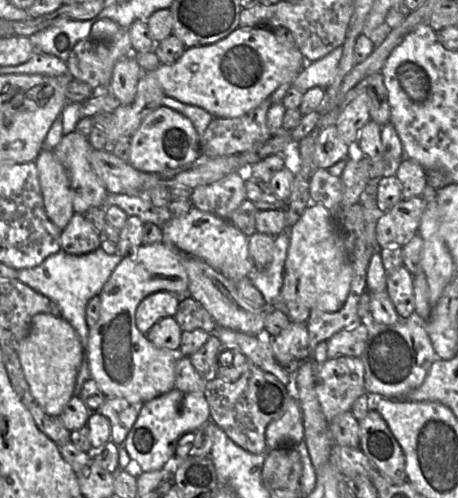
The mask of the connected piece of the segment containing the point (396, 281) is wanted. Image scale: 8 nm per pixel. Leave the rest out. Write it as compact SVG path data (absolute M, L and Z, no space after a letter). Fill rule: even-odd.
M404 266L387 273L386 290L400 319L408 319L415 310L413 275Z

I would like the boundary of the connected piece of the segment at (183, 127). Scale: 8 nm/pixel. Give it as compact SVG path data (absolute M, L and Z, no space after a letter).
M160 106L148 114L130 137L128 163L146 173L158 173L193 162L200 155L200 137L192 122L181 113Z

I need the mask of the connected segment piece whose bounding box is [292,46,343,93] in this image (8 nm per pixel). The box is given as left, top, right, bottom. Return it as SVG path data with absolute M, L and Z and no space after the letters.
M339 46L323 58L307 62L293 80L293 87L302 93L313 87L326 89L334 80L342 54L343 46Z

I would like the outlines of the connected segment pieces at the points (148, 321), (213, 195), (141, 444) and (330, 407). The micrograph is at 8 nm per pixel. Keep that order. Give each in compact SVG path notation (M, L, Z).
M157 291L146 296L135 312L135 323L138 330L146 334L160 319L174 316L180 297L167 291Z
M232 172L222 179L192 189L190 202L195 208L217 215L225 220L247 199L246 174Z
M174 388L144 403L124 447L144 472L160 470L171 462L174 463L179 440L208 421L212 420L205 392L184 392Z
M338 356L328 358L319 367L316 375L316 394L328 424L338 414L351 411L355 400L365 393L364 366L360 357Z

